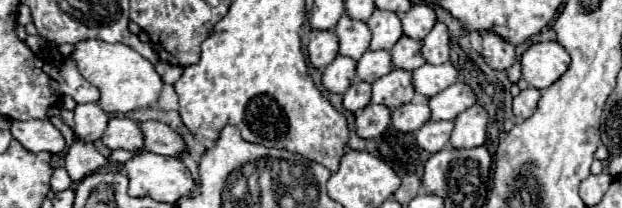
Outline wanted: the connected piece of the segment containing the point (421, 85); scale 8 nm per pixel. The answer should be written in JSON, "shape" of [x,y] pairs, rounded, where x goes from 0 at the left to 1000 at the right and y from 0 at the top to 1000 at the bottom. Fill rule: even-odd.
{"shape":[[[723,298],[707,308],[707,317],[682,308],[662,346],[666,433],[682,471],[695,471],[704,442],[717,433],[720,413],[727,413],[733,394],[733,365],[736,346]]]}

